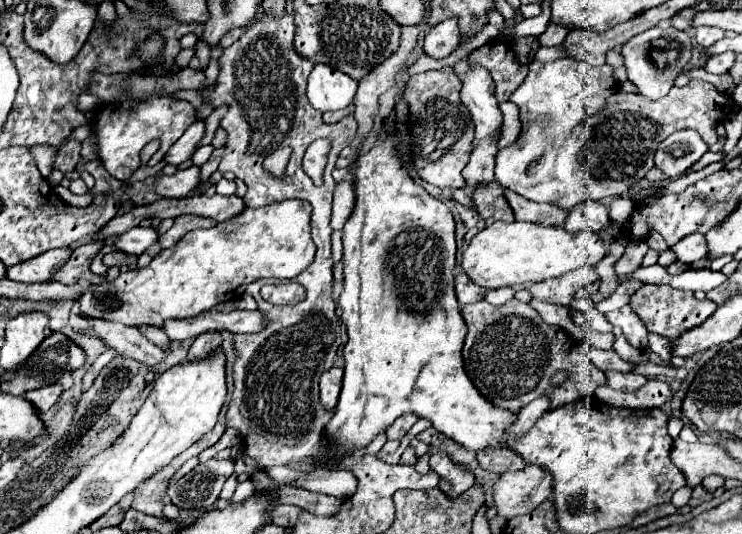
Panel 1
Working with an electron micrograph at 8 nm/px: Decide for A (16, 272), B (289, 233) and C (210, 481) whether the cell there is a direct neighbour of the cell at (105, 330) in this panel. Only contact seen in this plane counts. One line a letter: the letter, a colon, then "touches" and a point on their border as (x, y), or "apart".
A: apart
B: touches (111, 320)
C: apart

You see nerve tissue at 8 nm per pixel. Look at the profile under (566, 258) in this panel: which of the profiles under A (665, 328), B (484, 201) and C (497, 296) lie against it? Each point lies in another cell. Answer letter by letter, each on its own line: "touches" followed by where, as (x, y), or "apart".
A: apart
B: touches (502, 221)
C: touches (502, 287)

